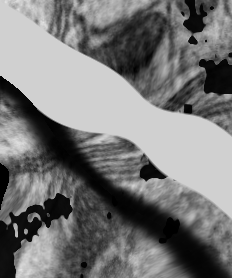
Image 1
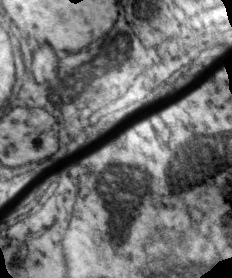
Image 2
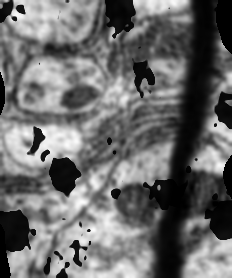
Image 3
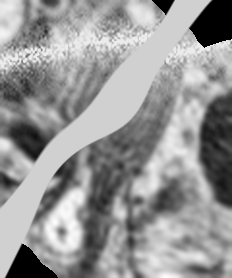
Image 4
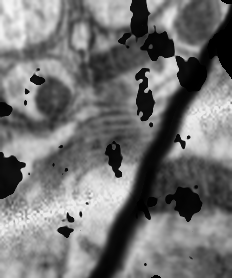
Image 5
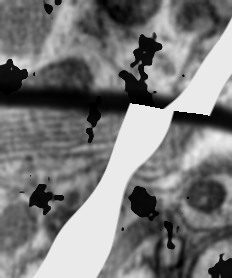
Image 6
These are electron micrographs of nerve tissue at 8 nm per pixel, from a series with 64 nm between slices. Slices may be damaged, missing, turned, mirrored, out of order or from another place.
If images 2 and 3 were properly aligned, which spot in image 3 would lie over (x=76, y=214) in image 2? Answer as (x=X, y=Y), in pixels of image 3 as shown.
(x=82, y=217)

